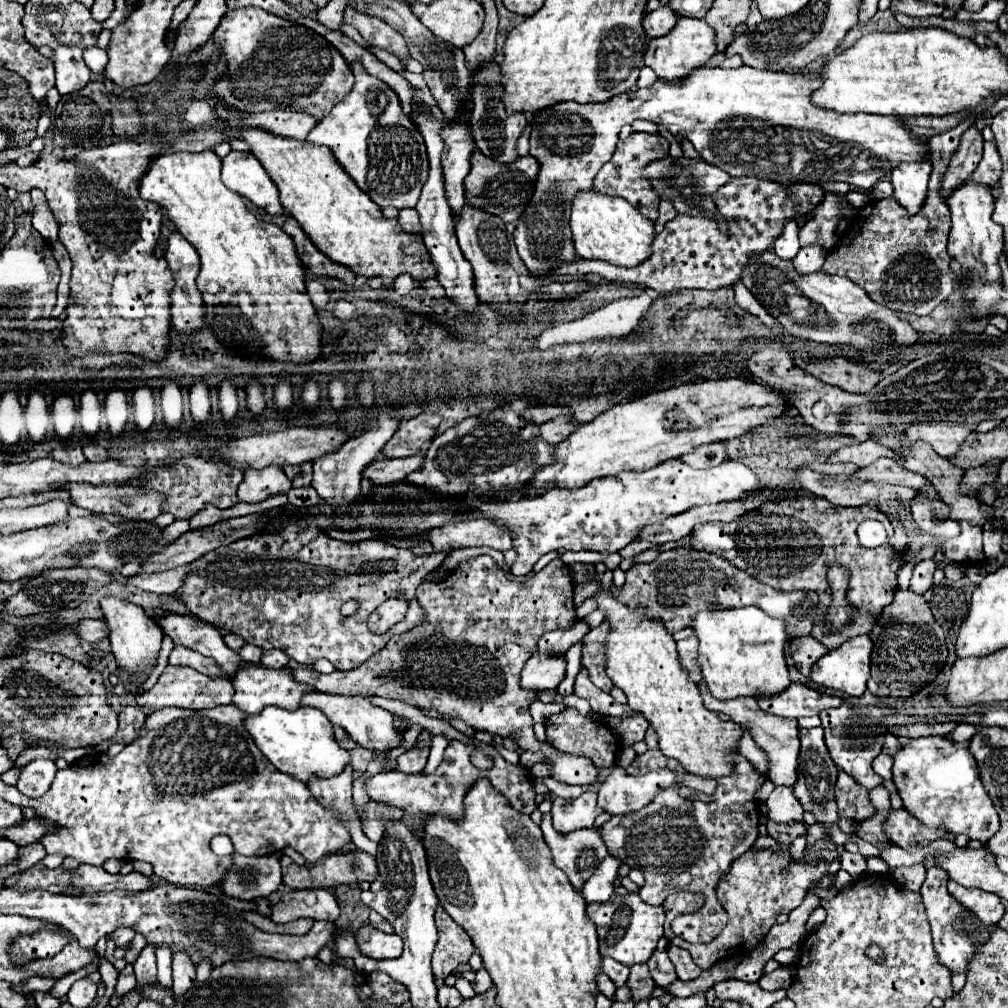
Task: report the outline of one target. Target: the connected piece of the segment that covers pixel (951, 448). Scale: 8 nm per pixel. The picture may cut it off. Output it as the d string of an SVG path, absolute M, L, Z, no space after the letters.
M916 423L904 429L904 441L900 441L900 445L912 447L916 441L926 441L940 457L952 457L968 435L970 429L964 425Z

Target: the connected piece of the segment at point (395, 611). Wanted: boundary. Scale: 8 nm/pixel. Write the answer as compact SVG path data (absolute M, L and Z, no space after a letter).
M388 599L370 615L370 631L372 633L386 633L392 625L402 621L402 615L406 613L408 603L398 599Z

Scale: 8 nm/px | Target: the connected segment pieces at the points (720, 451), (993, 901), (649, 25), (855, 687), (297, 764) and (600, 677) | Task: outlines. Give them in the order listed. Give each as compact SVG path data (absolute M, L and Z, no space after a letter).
M710 443L710 445L704 445L704 447L680 457L680 459L692 467L714 467L724 461L730 461L730 455L726 453L722 443Z
M948 881L948 891L966 907L970 909L984 925L996 925L1006 909L1002 905L1002 899L994 893L986 893L982 889L970 889L962 887L956 881Z
M664 5L644 17L644 31L650 39L664 37L664 33L670 33L670 29L676 25L676 19L678 17L674 15L674 11L668 5Z
M858 635L844 641L838 649L828 651L812 667L812 681L822 687L840 689L848 695L860 697L870 679L870 651L868 635Z
M266 707L260 715L250 715L244 725L264 757L280 773L286 773L302 783L308 783L310 777L334 777L342 773L352 761L350 753L336 743L334 725L330 719L314 707L300 707L296 711Z
M602 621L596 629L592 629L584 639L582 639L582 665L588 669L590 681L600 687L602 691L610 691L612 689L612 681L606 675L606 633L610 625L606 625L606 621Z

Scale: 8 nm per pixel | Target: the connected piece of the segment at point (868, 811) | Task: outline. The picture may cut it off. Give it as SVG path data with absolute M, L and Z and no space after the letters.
M838 773L838 781L834 787L834 799L838 805L838 815L842 819L861 822L870 818L875 809L870 802L867 789L862 789L848 773Z

